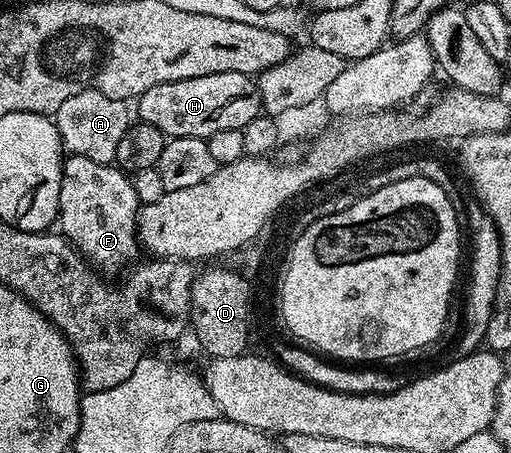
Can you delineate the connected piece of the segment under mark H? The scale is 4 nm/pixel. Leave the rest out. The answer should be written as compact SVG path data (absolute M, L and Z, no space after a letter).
M224 71L216 75L200 75L148 87L136 99L136 117L143 125L156 127L171 137L204 137L216 131L243 129L263 112L258 82L249 73Z

